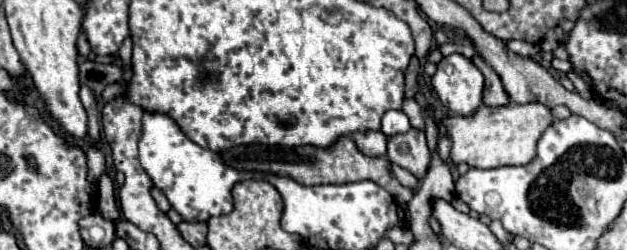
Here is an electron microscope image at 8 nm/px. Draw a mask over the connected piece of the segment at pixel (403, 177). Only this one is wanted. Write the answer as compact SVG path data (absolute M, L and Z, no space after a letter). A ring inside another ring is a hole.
M392 164L392 173L398 179L398 181L411 190L414 190L417 186L417 178L402 167Z

